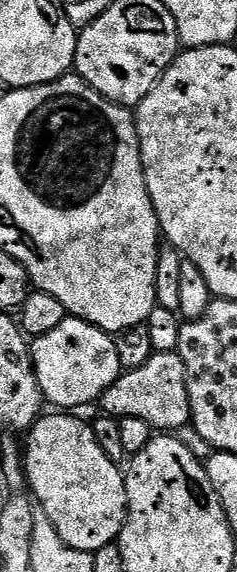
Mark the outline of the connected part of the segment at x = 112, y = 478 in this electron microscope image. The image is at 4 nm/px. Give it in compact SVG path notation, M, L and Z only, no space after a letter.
M71 413L51 414L55 415L44 414L39 418L25 435L23 463L27 467L28 488L34 499L41 502L65 545L92 553L105 549L105 545L118 540L123 524L127 522L127 480L124 472L120 464L105 457L105 449L97 445L90 422L82 423Z

